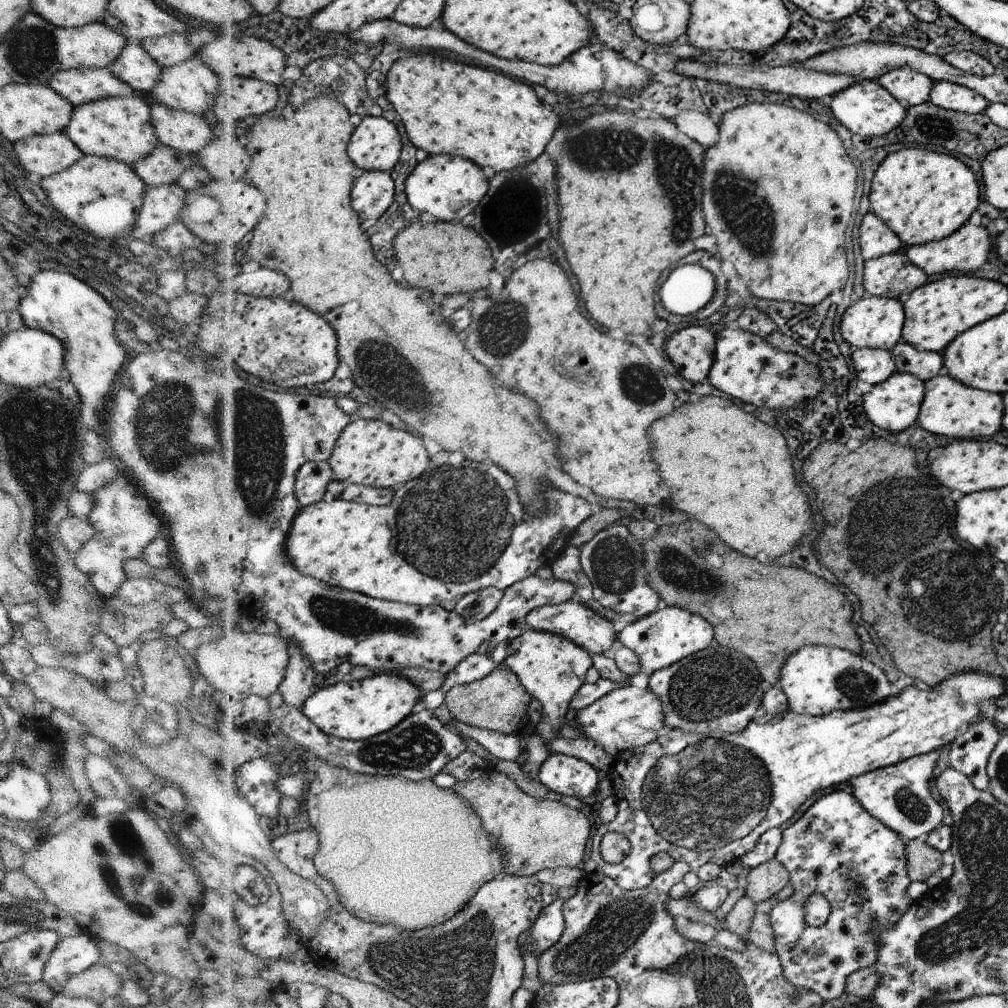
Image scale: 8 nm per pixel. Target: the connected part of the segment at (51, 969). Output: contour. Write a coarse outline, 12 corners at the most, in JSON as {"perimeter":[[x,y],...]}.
{"perimeter":[[92,936],[61,937],[42,980],[62,994],[69,978],[102,956]]}

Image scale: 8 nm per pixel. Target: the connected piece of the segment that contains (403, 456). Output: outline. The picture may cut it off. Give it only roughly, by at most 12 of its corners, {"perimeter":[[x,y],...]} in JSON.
{"perimeter":[[354,418],[329,463],[339,481],[397,490],[428,472],[410,430]]}

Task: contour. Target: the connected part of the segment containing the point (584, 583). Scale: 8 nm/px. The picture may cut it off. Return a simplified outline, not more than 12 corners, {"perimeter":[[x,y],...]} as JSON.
{"perimeter":[[570,544],[550,567],[553,576],[577,588],[576,599],[598,614],[606,611],[592,596],[580,549]]}

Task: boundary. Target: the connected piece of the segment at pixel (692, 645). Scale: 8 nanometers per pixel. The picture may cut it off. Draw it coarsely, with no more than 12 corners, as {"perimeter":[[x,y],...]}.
{"perimeter":[[662,605],[617,640],[654,673],[710,647],[711,623]]}

